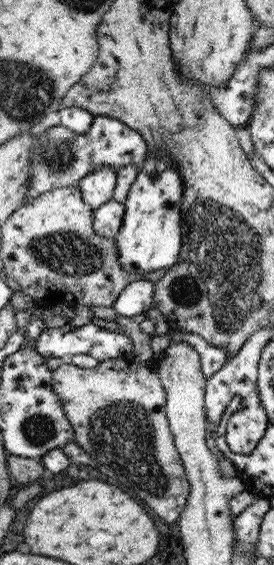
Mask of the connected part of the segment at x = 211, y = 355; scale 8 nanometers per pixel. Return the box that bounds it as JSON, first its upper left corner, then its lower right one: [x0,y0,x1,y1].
[164,330,228,379]

